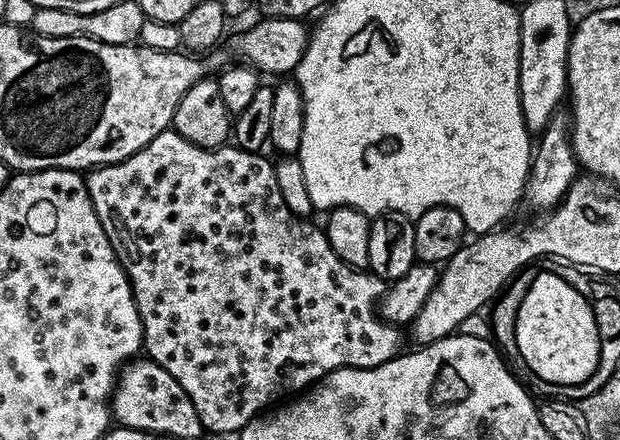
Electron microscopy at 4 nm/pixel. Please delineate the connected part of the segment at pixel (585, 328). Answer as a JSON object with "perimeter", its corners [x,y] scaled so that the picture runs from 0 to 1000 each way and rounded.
{"perimeter":[[[871,616],[860,634],[860,652],[834,707],[831,759],[844,830],[889,875],[934,875],[950,864],[966,830],[969,777],[952,682],[895,620]]]}

